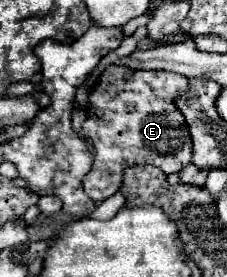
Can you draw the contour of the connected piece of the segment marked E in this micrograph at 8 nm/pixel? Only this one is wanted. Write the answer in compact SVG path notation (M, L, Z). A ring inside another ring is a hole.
M108 65L90 93L90 111L80 133L96 147L96 159L90 173L84 177L84 191L94 201L104 201L118 191L118 175L122 169L138 163L148 163L162 169L166 175L180 173L182 167L192 163L192 139L188 123L176 101L190 87L188 77L170 71L132 71L124 65Z

